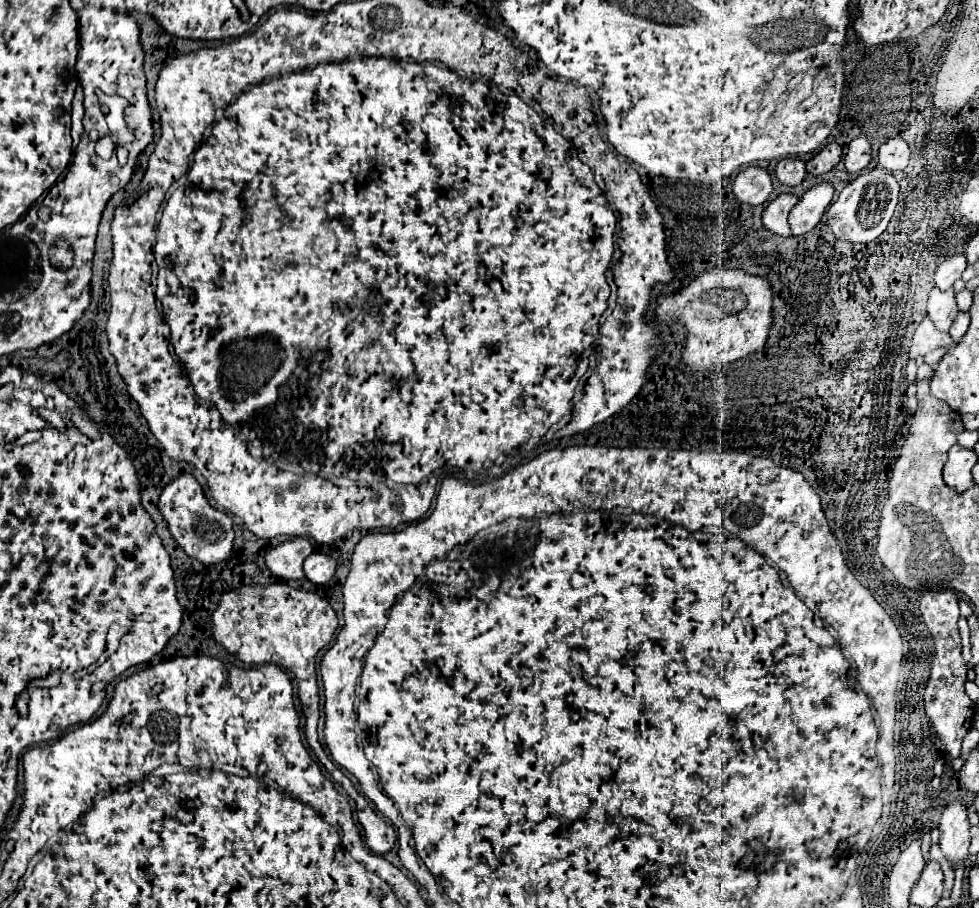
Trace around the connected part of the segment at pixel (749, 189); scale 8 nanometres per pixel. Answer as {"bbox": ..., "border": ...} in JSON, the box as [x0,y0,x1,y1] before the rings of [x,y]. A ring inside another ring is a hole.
{"bbox":[733,166,773,206],"border":[[[749,166],[749,168],[741,170],[739,176],[735,178],[733,192],[735,192],[737,200],[743,204],[751,204],[751,206],[765,204],[773,192],[771,176],[763,168]]]}

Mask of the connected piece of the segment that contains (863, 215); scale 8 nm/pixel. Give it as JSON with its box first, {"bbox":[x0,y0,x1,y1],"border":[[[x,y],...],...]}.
{"bbox":[827,170,899,244],"border":[[[871,170],[857,176],[853,182],[849,182],[835,204],[831,204],[827,212],[827,224],[833,230],[833,234],[839,240],[851,242],[851,244],[867,244],[873,242],[877,236],[881,236],[893,216],[893,210],[899,200],[899,182],[895,176],[887,170]]]}

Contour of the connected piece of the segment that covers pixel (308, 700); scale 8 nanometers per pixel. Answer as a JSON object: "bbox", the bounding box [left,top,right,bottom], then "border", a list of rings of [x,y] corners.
{"bbox":[211,584,395,854],"border":[[[271,584],[265,588],[257,586],[241,586],[239,590],[225,592],[221,596],[221,602],[217,610],[211,614],[213,624],[213,638],[233,656],[237,656],[241,662],[249,666],[259,666],[273,662],[281,668],[289,668],[297,682],[299,682],[299,700],[303,714],[307,718],[305,724],[305,736],[315,752],[317,760],[325,766],[329,776],[343,786],[343,790],[355,800],[357,804],[357,818],[361,826],[365,828],[365,842],[375,854],[387,854],[395,846],[395,830],[391,824],[387,824],[383,818],[379,818],[369,802],[359,796],[353,782],[331,762],[331,758],[325,754],[323,746],[317,740],[317,722],[319,722],[319,690],[317,690],[317,674],[315,674],[315,656],[321,648],[325,648],[335,630],[337,630],[337,616],[329,602],[313,592],[295,590],[287,584]]]}

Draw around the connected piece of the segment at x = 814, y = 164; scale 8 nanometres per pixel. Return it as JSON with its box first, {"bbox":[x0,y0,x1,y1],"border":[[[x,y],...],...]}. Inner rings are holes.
{"bbox":[807,142,841,176],"border":[[[831,142],[829,146],[825,146],[819,154],[815,154],[809,162],[807,162],[807,172],[813,176],[821,176],[829,170],[833,170],[841,160],[841,146],[837,142]]]}

